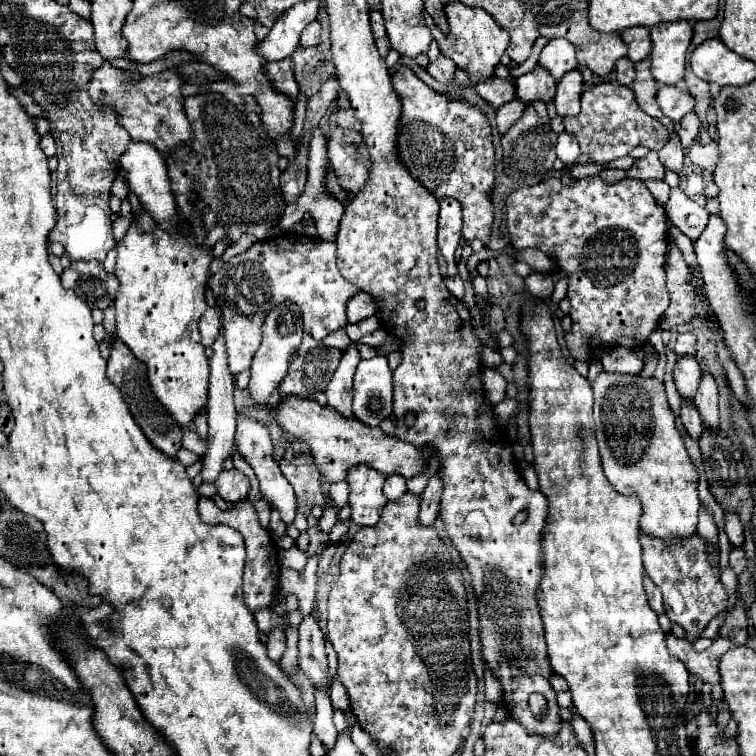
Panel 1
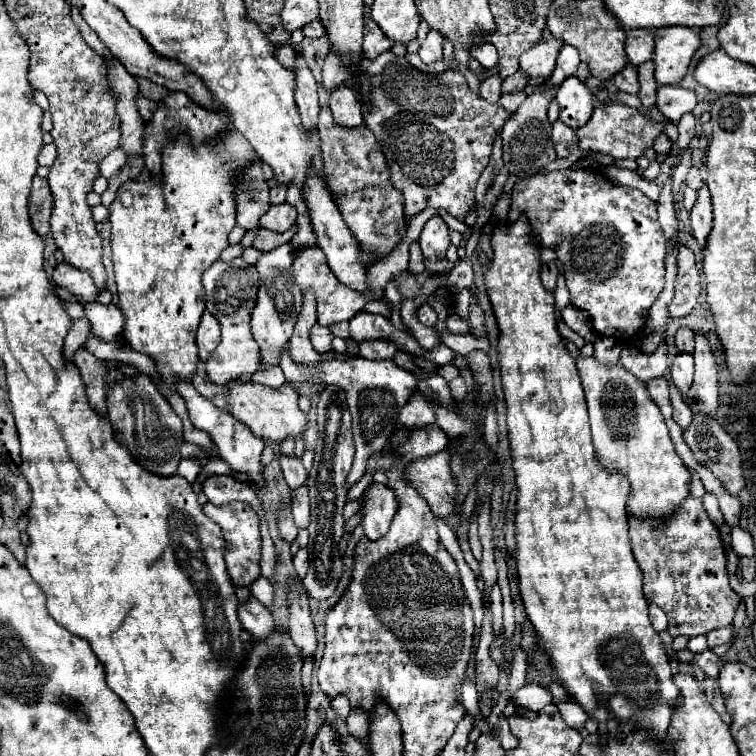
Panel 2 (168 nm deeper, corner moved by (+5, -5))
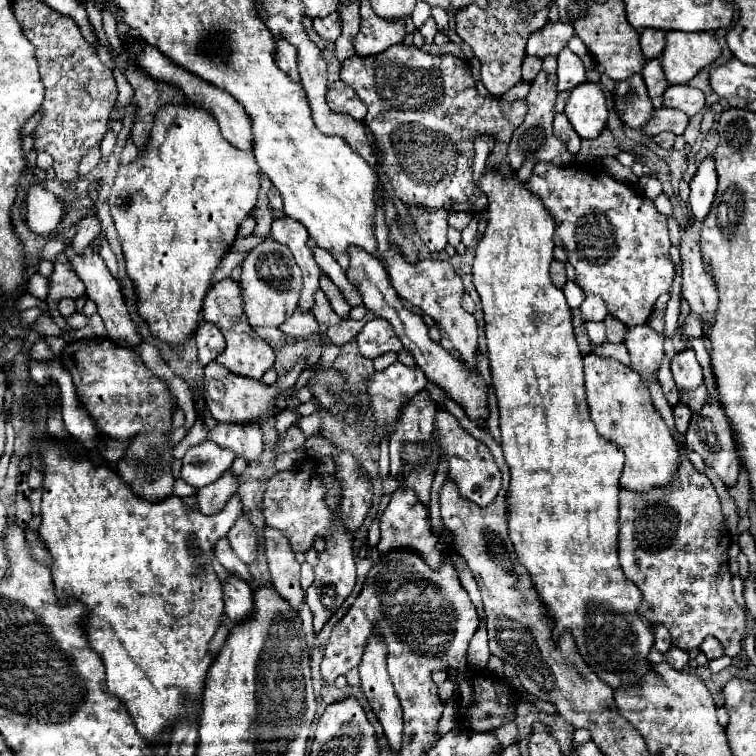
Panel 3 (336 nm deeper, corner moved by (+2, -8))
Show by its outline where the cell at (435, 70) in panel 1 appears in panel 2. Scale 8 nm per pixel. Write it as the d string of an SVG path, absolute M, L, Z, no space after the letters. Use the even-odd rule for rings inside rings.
M429 31L425 43L419 47L419 57L425 65L433 65L435 61L443 59L443 37L437 31Z

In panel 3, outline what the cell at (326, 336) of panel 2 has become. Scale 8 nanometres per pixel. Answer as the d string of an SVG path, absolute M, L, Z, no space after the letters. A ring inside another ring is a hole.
M300 308L294 310L294 314L282 324L278 326L284 334L290 334L294 338L312 338L318 336L318 322L310 312L304 312Z

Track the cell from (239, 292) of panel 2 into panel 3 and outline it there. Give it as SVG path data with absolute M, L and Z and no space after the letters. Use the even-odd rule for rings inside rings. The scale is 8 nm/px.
M226 278L222 282L218 282L204 298L204 310L202 316L206 322L212 322L214 326L218 326L226 338L226 350L218 356L218 362L222 366L226 366L230 372L238 374L238 376L246 376L246 378L254 378L254 380L262 380L264 372L272 368L274 364L274 350L268 346L268 342L264 342L248 324L244 310L242 310L242 298L240 298L240 286L238 282Z

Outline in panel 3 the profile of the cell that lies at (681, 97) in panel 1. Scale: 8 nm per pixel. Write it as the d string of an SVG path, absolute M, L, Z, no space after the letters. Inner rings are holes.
M688 84L668 86L664 92L664 106L678 108L678 110L686 112L688 116L694 116L704 108L704 94L702 94L702 90L692 88Z

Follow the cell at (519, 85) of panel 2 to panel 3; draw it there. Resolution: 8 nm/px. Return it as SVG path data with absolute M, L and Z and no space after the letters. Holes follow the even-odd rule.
M530 56L524 58L524 64L522 64L522 76L524 78L534 80L540 70L542 70L542 60L540 58L530 58Z

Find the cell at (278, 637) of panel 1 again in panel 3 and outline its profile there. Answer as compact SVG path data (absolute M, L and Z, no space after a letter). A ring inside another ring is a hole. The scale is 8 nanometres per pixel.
M228 570L228 576L222 582L222 592L224 592L224 602L226 602L224 612L232 622L240 622L250 616L252 606L254 606L254 596L246 580L242 580L236 572Z

